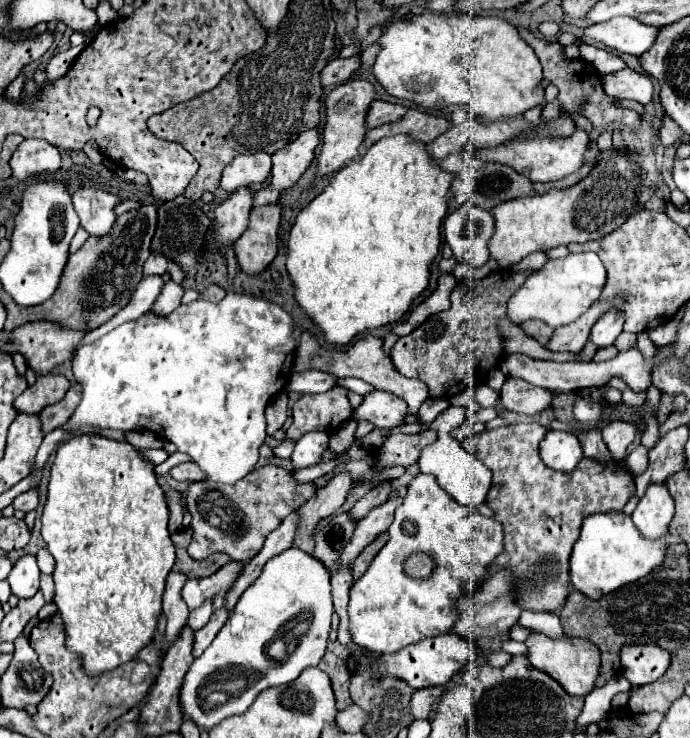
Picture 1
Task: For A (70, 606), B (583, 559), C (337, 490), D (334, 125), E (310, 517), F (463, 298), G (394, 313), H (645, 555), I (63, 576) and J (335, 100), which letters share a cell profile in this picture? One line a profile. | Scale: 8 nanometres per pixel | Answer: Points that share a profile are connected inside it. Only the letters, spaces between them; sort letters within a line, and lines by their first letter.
A I
B H
C E
D J
F
G

